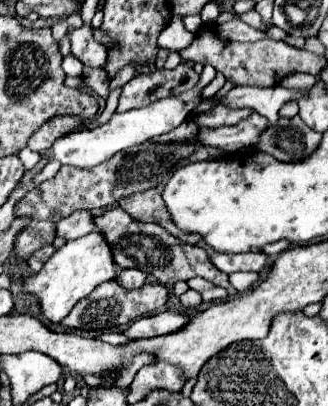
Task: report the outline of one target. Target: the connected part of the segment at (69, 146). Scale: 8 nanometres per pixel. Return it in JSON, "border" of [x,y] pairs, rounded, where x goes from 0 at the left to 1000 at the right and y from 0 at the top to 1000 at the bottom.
{"border":[[[625,160],[610,185],[607,207],[588,222],[564,227],[564,236],[527,236],[527,241],[479,246],[460,261],[412,266],[412,271],[393,271],[393,276],[375,276],[375,281],[351,276],[338,286],[338,296],[314,310],[296,310],[284,320],[216,325],[192,340],[174,340],[155,365],[125,374],[125,389],[143,389],[149,399],[174,394],[186,404],[210,404],[210,409],[235,409],[235,414],[284,414],[296,404],[314,404],[320,394],[332,394],[345,379],[357,379],[369,369],[387,369],[387,365],[430,355],[430,350],[442,350],[466,335],[485,335],[485,330],[503,330],[503,325],[540,315],[576,286],[576,276],[607,261],[607,251],[619,246],[613,241],[619,212],[628,212],[655,185],[659,172],[643,160]]]}

